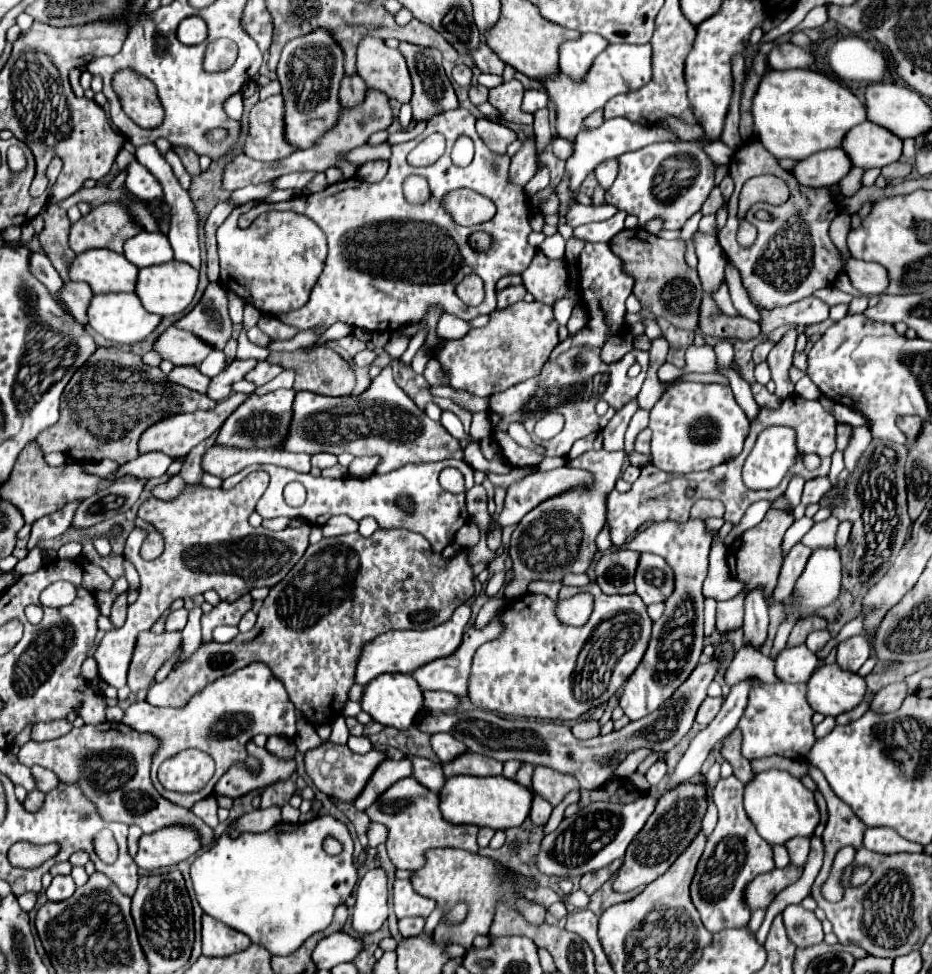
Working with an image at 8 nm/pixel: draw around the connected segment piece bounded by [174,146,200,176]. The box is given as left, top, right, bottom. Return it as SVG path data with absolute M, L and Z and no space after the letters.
M174 148L174 152L180 156L184 168L188 170L190 176L198 176L200 174L200 166L198 166L198 156L192 152L192 150L186 150L186 148Z

